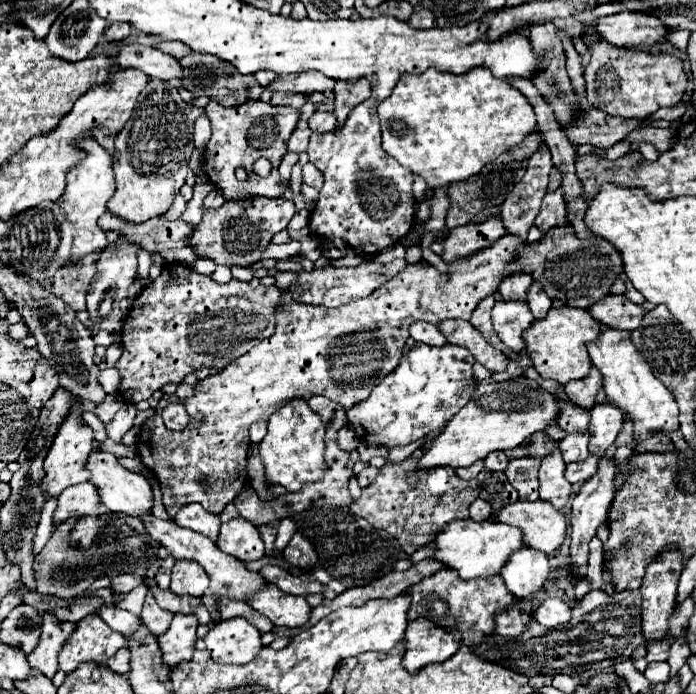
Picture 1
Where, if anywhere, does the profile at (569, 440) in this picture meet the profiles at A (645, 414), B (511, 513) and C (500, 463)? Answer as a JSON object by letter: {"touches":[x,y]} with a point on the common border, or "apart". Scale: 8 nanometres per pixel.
{"A":"apart","B":"apart","C":"apart"}

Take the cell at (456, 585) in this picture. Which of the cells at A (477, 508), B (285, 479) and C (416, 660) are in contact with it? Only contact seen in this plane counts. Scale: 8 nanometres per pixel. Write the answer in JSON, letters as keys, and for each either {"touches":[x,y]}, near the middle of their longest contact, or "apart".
{"A":"apart","B":"apart","C":{"touches":[439,626]}}

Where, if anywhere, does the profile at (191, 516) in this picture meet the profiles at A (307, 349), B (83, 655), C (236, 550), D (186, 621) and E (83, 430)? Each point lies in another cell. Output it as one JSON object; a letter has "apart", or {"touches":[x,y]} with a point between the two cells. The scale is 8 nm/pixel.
{"A":{"touches":[196,502]},"B":"apart","C":{"touches":[218,531]},"D":"apart","E":"apart"}

